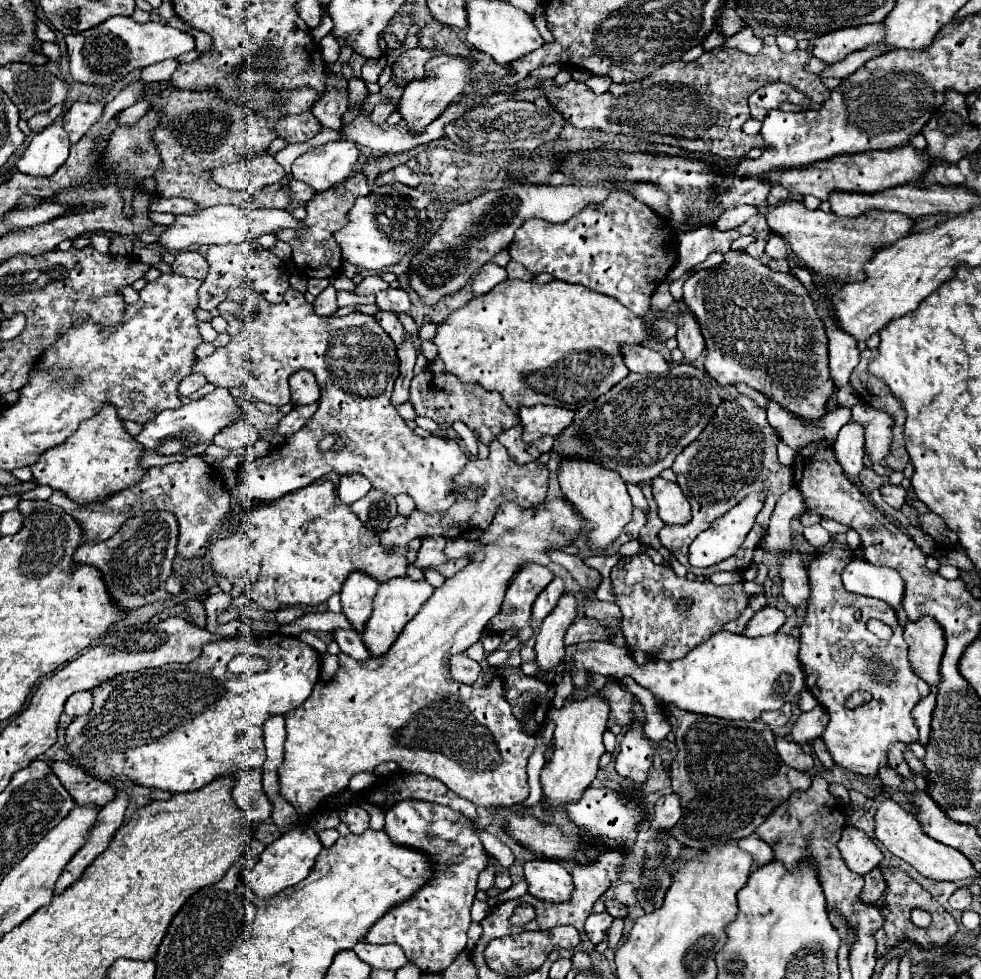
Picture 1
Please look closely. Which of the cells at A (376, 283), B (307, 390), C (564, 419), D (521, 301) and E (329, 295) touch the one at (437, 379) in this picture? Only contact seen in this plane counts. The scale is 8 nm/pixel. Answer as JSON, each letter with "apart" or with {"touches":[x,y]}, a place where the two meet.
{"A":"apart","B":"apart","C":{"touches":[518,417]},"D":{"touches":[477,385]},"E":"apart"}

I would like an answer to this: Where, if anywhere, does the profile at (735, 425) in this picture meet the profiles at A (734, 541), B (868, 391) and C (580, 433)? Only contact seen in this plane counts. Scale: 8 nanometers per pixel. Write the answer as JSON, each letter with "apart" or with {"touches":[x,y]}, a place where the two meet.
{"A":{"touches":[719,517]},"B":"apart","C":{"touches":[697,435]}}

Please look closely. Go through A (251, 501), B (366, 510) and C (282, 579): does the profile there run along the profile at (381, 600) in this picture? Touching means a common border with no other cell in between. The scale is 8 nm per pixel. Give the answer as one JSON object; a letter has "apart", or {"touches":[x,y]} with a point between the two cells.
{"A":"apart","B":"apart","C":{"touches":[392,577]}}

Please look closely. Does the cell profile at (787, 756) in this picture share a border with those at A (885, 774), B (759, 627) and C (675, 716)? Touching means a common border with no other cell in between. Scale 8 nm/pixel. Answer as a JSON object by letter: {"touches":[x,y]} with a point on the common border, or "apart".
{"A":"apart","B":"apart","C":{"touches":[785,763]}}

